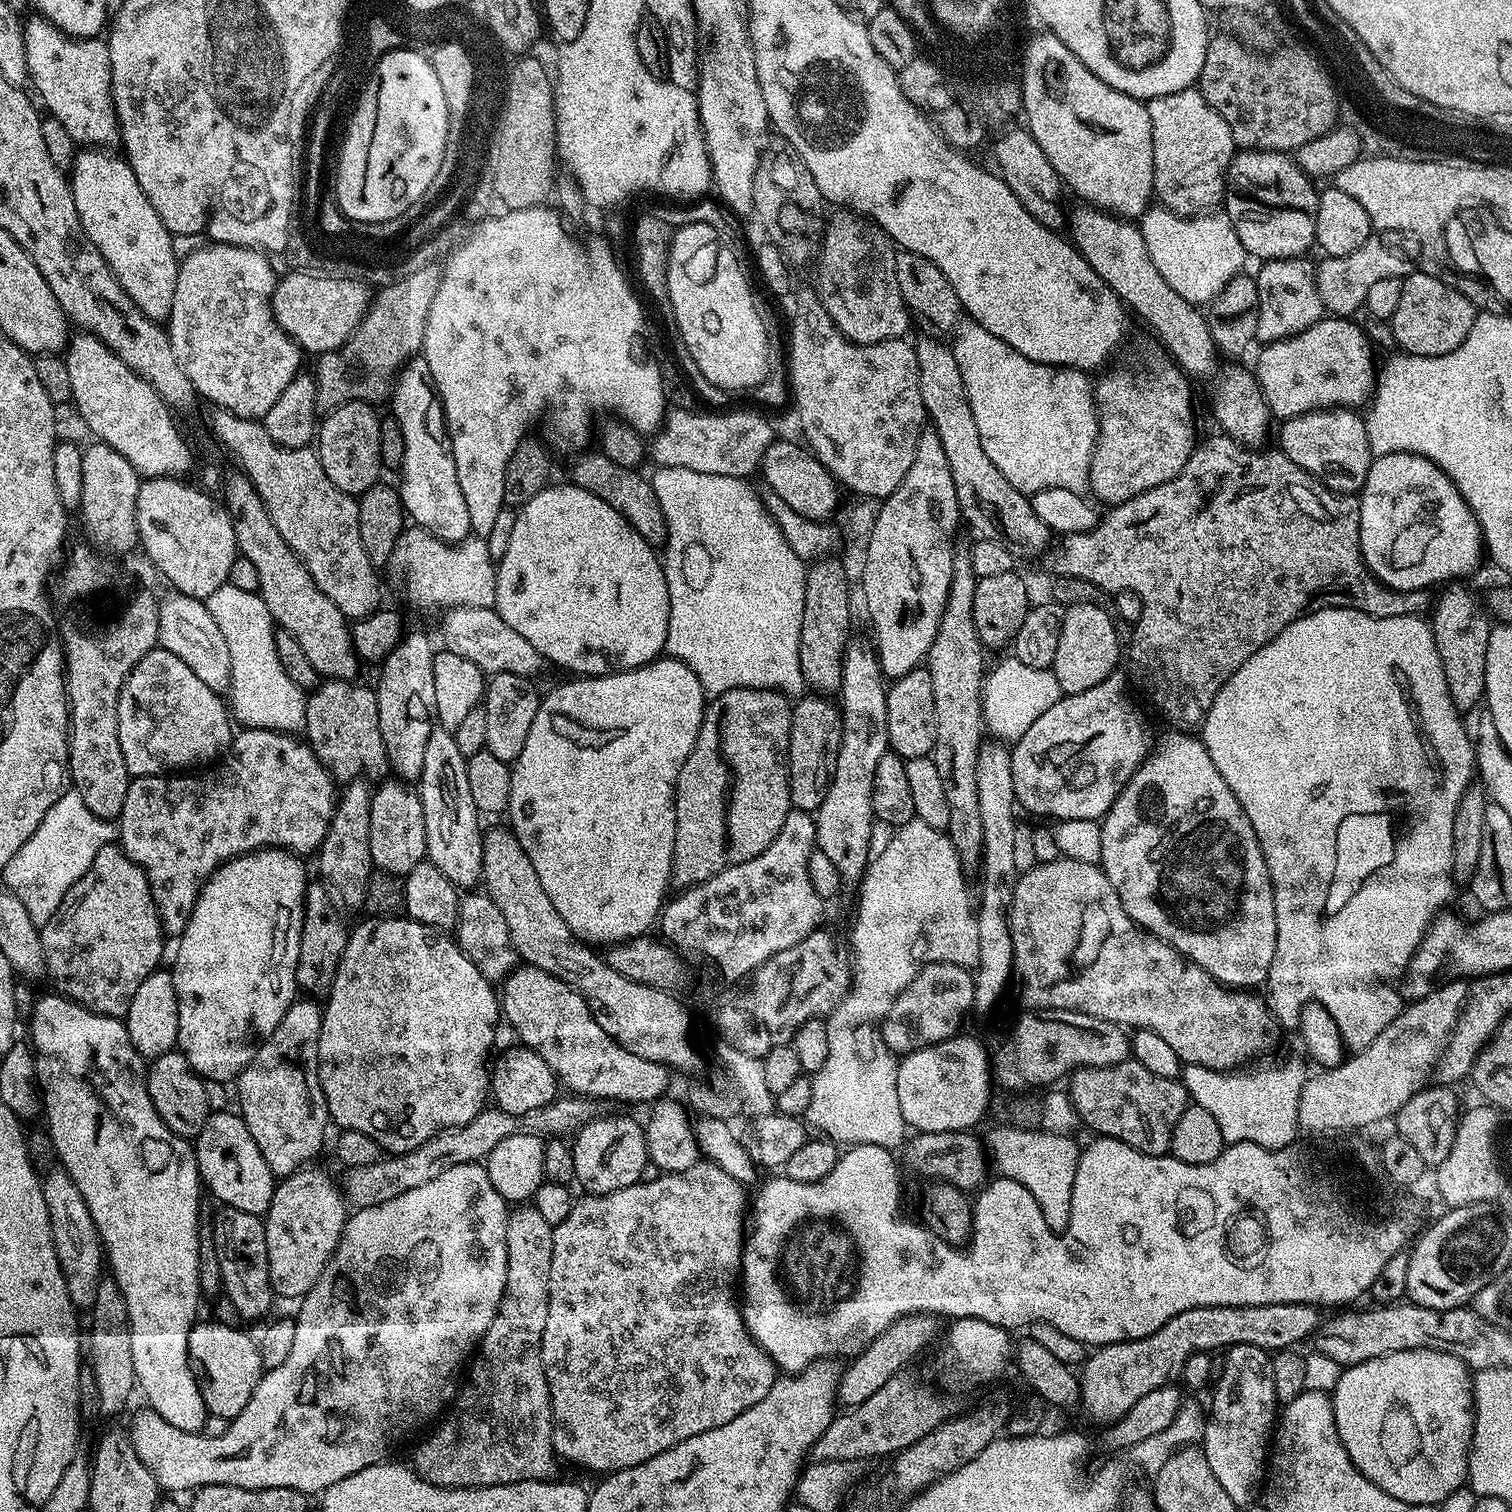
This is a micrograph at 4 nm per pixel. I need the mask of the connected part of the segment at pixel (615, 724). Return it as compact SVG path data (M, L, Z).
M657 658L651 664L643 664L641 668L617 670L606 676L572 678L569 684L558 685L549 696L547 693L540 701L538 714L534 714L530 734L526 737L526 746L522 746L522 754L518 754L515 764L511 765L512 785L506 819L509 820L507 823L518 838L522 850L526 850L526 858L530 858L534 865L538 879L542 882L542 890L546 890L550 902L554 902L554 910L562 914L572 933L589 945L622 944L635 936L645 935L651 929L648 927L657 923L669 895L668 888L672 884L676 779L686 758L690 758L690 750L694 750L694 742L698 738L700 727L704 725L705 707L706 693L702 682L698 682L698 674L694 674L694 670L686 666L686 662L675 658Z

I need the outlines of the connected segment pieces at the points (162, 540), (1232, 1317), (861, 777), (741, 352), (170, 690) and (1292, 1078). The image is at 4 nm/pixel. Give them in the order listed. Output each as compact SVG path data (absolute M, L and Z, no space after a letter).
M170 476L145 479L138 490L136 503L136 525L138 526L139 547L144 547L143 555L147 563L157 573L161 572L172 583L175 591L186 594L195 600L207 601L214 590L228 583L230 566L234 566L234 558L238 555L232 516L219 499L207 496L203 487L195 488L187 484L187 479Z
M1267 1304L1266 1306L1202 1306L1182 1310L1182 1314L1174 1314L1166 1326L1154 1330L1146 1338L1123 1340L1113 1344L1097 1347L1096 1352L1087 1357L1079 1373L1080 1404L1088 1411L1092 1420L1097 1420L1100 1426L1113 1424L1128 1413L1150 1390L1158 1390L1163 1384L1175 1381L1186 1366L1186 1358L1199 1352L1211 1353L1212 1348L1227 1350L1234 1344L1246 1343L1248 1346L1260 1347L1269 1354L1283 1353L1285 1350L1295 1349L1304 1339L1311 1337L1322 1323L1322 1312L1315 1304Z
M853 639L844 651L842 662L842 682L838 693L838 707L842 722L842 746L838 750L838 762L832 775L830 786L826 790L826 798L822 806L817 808L816 817L816 846L826 857L834 862L841 881L845 885L859 885L868 868L870 857L870 830L874 823L872 815L872 795L874 794L874 770L882 759L882 754L889 752L888 731L886 730L886 698L888 690L886 677L880 670L880 660L877 658L871 643Z
M684 222L672 234L672 245L668 251L667 303L672 304L672 316L680 331L679 343L688 348L690 358L698 364L699 370L710 383L719 390L744 392L747 388L759 389L761 382L768 377L768 334L757 315L758 300L752 297L748 285L745 265L735 257L732 246L720 236L720 232L705 223Z
M159 646L147 652L134 666L118 698L118 746L122 746L129 777L172 774L211 756L219 757L234 735L229 709L220 700L182 658L174 658Z
M1288 1058L1280 1066L1240 1068L1226 1072L1184 1064L1182 1083L1191 1101L1209 1110L1219 1120L1225 1143L1250 1141L1263 1149L1276 1151L1291 1147L1300 1132L1298 1101L1308 1077L1307 1063L1301 1060Z

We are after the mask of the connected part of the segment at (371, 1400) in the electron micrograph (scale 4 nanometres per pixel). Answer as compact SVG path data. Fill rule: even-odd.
M480 1162L450 1166L450 1170L442 1170L442 1174L430 1178L430 1182L425 1182L414 1190L406 1190L406 1194L398 1194L398 1198L390 1198L380 1206L355 1209L344 1224L344 1233L340 1236L338 1246L328 1259L318 1282L299 1301L300 1313L295 1313L294 1316L294 1347L290 1349L286 1362L282 1362L282 1366L265 1371L250 1402L246 1402L246 1410L242 1410L242 1414L232 1419L226 1432L218 1438L208 1437L204 1431L178 1430L178 1426L170 1426L170 1422L166 1422L166 1418L159 1416L153 1408L141 1407L141 1412L132 1420L130 1435L138 1458L142 1458L142 1466L146 1466L150 1474L154 1474L156 1483L168 1494L188 1491L191 1493L195 1489L215 1484L242 1486L250 1490L289 1488L305 1494L322 1494L327 1488L334 1486L334 1482L342 1482L342 1478L350 1478L350 1474L358 1474L358 1470L366 1470L366 1466L381 1463L387 1457L384 1455L387 1454L388 1447L395 1440L402 1439L407 1432L414 1431L419 1424L424 1424L427 1420L435 1421L455 1401L458 1391L456 1379L463 1368L465 1371L473 1353L479 1349L480 1342L484 1339L486 1330L490 1330L490 1322L494 1322L504 1297L508 1269L506 1230L509 1215L508 1201L502 1198L502 1194L498 1194L498 1190L494 1190L487 1167Z

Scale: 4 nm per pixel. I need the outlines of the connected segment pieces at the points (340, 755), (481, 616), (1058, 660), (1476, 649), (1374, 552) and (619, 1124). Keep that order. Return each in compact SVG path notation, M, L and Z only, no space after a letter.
M328 678L311 689L306 699L303 735L322 762L322 766L326 766L326 770L332 774L332 779L337 782L355 780L365 774L369 777L383 777L389 771L382 730L378 726L376 694L369 685L367 688L360 683L356 680Z
M458 606L443 613L444 621L440 624L440 636L444 639L443 647L449 652L460 655L474 666L478 666L489 677L498 674L522 674L529 678L539 677L539 672L546 668L546 661L522 634L517 634L511 626L506 626L495 608L482 606Z
M1068 604L1062 622L1062 638L1058 638L1058 654L1054 654L1051 670L1058 678L1061 693L1073 696L1098 686L1122 660L1122 641L1113 613L1096 604Z
M1449 583L1443 589L1445 592L1435 597L1430 609L1430 623L1434 646L1438 646L1438 658L1442 658L1442 674L1446 674L1446 686L1450 686L1450 698L1461 714L1468 714L1471 708L1479 709L1484 700L1486 642L1493 625L1488 624L1490 616L1482 607L1481 601L1479 604L1475 594L1460 584L1463 583Z
M1395 452L1394 454L1375 457L1375 459L1373 459L1372 461L1372 465L1370 466L1370 470L1366 474L1366 482L1364 483L1364 487L1361 488L1358 493L1358 499L1360 502L1360 549L1362 550L1362 554L1364 555L1366 566L1372 571L1372 575L1377 576L1377 578L1380 579L1387 588L1393 588L1394 590L1398 590L1399 592L1413 592L1414 590L1418 590L1419 588L1428 590L1433 587L1431 584L1441 583L1440 585L1443 585L1445 582L1452 582L1455 581L1457 578L1464 578L1460 576L1470 575L1471 572L1479 566L1480 556L1482 560L1482 537L1480 534L1480 524L1476 520L1476 515L1474 515L1474 513L1471 512L1470 509L1468 509L1468 503L1464 501L1464 499L1462 498L1462 494L1457 490L1456 483L1453 482L1452 479L1450 479L1448 475L1444 473L1440 467L1437 466L1437 464L1435 464L1434 462L1430 462L1424 456L1419 456L1418 454L1410 454L1409 452Z
M604 1116L601 1120L590 1120L575 1133L571 1145L575 1183L581 1184L583 1191L588 1194L613 1192L631 1184L639 1184L645 1175L644 1167L647 1169L650 1164L641 1121L639 1124L628 1116Z

